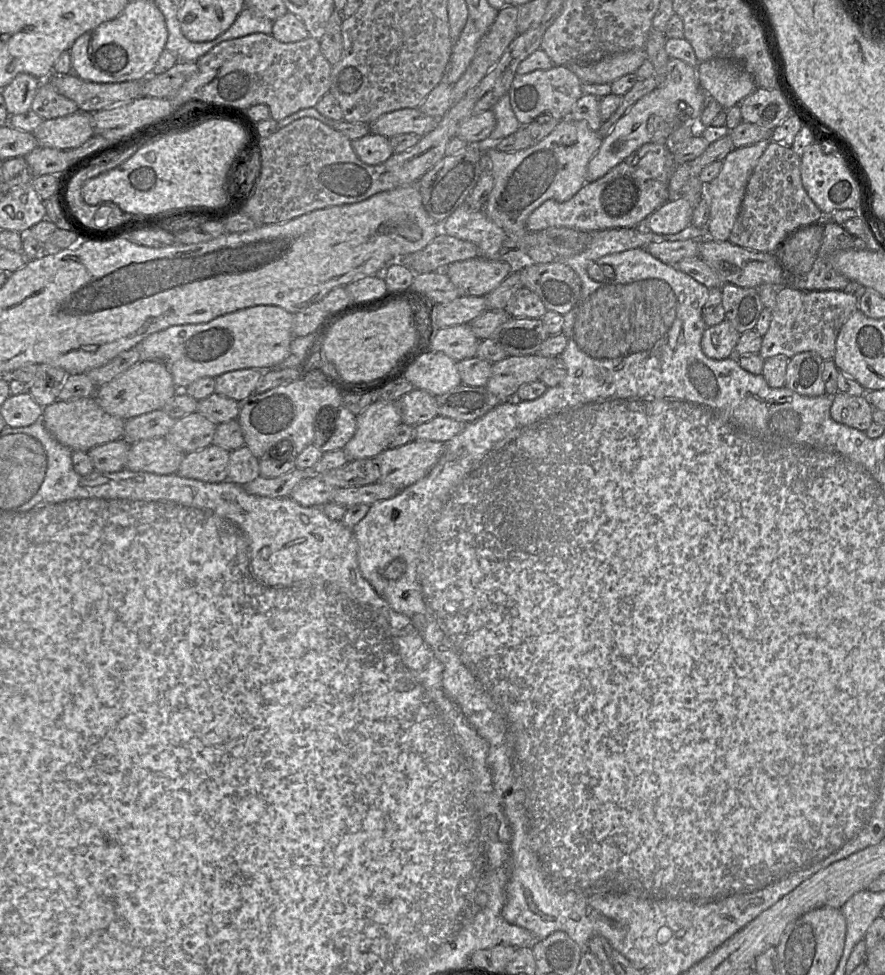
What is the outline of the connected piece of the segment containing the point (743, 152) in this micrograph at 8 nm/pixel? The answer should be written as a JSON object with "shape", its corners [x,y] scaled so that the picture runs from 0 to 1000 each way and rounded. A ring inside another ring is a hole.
{"shape":[[[870,143],[828,153],[816,164],[812,178],[800,189],[798,196],[802,202],[802,221],[799,229],[800,243],[809,247],[823,246],[836,217],[846,183],[863,157]]]}

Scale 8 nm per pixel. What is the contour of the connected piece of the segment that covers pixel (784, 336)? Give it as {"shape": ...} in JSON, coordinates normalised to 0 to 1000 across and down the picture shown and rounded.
{"shape":[[[880,294],[870,334],[862,345],[858,365],[864,369],[884,363],[893,368],[902,362],[916,360],[924,362],[930,369],[941,368],[947,342],[968,318],[969,306],[955,298],[903,298]]]}

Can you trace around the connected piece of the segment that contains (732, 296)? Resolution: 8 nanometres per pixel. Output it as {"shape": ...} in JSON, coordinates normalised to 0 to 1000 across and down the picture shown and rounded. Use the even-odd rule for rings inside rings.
{"shape":[[[819,290],[815,297],[819,328],[836,343],[851,338],[863,317],[855,295],[841,295]]]}

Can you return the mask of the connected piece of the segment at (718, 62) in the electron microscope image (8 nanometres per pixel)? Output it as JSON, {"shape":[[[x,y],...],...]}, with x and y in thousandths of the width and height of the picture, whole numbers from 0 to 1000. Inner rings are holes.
{"shape":[[[805,59],[788,68],[789,84],[818,112],[835,107],[856,89],[850,78],[829,62]]]}

